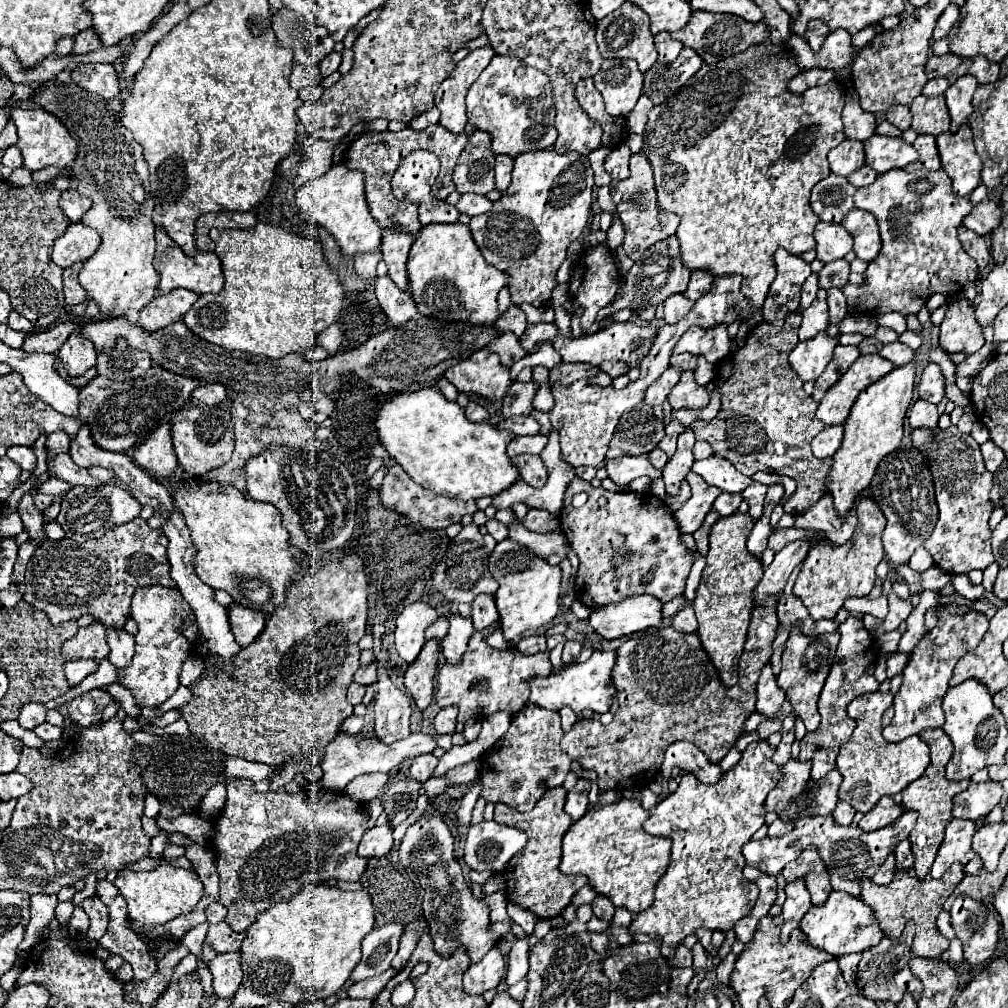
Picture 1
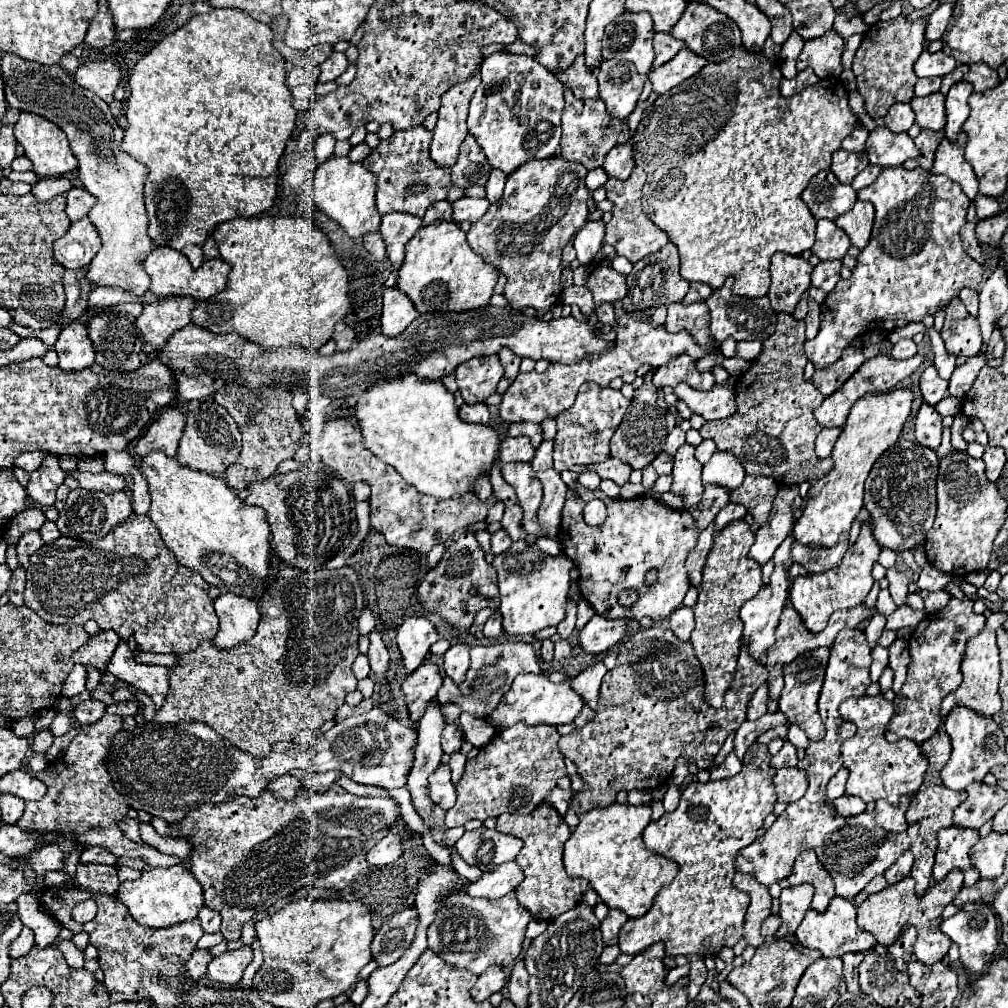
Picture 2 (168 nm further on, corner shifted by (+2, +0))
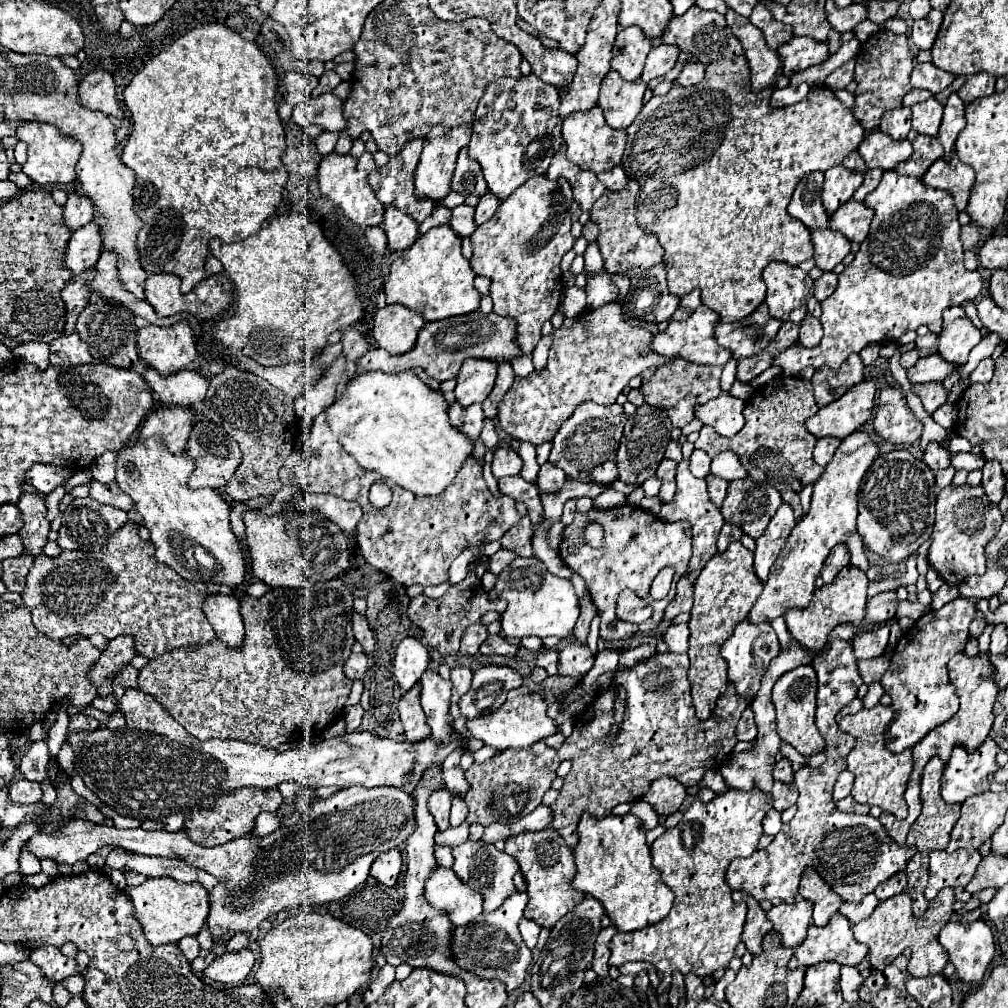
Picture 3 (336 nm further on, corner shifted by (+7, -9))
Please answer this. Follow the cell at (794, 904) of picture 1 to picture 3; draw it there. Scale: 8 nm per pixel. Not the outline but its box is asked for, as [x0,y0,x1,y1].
[767,901,811,947]

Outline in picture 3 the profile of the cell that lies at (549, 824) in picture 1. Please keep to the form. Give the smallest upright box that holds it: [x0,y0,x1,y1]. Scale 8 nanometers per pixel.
[505,827,585,929]

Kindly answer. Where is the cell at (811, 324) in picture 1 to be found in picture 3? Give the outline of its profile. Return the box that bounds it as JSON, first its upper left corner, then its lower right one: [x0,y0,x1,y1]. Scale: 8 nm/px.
[799,313,823,347]

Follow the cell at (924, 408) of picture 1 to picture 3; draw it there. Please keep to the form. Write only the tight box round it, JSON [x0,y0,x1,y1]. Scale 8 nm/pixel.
[923,441,951,471]

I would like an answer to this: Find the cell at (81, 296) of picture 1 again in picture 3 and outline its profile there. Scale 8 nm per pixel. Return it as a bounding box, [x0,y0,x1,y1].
[61,267,95,335]

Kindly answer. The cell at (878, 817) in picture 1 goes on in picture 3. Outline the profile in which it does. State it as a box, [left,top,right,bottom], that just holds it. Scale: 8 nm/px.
[881,651,999,845]

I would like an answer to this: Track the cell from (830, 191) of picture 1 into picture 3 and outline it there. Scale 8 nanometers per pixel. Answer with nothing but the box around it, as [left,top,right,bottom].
[787,171,829,229]

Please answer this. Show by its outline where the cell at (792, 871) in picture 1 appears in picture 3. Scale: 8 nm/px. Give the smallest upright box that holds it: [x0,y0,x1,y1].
[799,867,843,927]

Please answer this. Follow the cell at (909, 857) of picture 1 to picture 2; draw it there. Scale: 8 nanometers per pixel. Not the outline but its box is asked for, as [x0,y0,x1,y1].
[884,850,914,884]

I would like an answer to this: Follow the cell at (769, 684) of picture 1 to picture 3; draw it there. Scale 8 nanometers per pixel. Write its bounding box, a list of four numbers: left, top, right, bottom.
[737,707,757,741]

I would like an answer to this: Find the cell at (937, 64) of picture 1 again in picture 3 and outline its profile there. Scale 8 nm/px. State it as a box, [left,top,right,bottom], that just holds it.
[911,63,955,93]

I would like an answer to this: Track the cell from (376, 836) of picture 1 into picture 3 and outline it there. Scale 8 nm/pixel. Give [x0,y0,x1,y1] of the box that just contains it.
[370,849,401,885]

